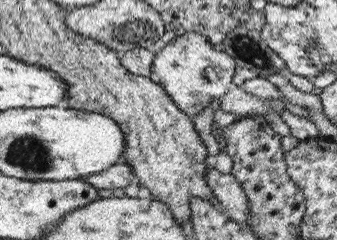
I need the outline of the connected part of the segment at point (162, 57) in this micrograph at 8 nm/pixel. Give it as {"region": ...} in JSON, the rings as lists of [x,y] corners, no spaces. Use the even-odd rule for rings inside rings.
{"region":[[[188,32],[174,37],[170,42],[163,45],[164,48],[155,54],[153,69],[150,79],[156,80],[173,102],[189,116],[200,113],[206,109],[212,101],[221,99],[232,84],[232,77],[236,71],[236,63],[232,55],[228,55],[220,45],[214,45],[198,32]],[[214,71],[216,79],[208,79],[208,73]]]}

